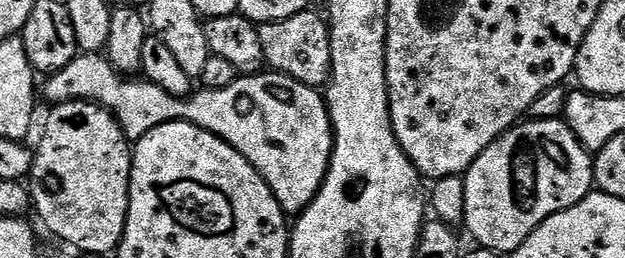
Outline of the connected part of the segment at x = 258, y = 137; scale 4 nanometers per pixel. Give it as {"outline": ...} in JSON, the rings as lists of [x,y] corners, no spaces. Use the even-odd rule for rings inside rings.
{"outline":[[[80,54],[70,62],[70,66],[51,73],[45,80],[48,81],[42,84],[43,99],[45,96],[52,100],[53,105],[65,104],[68,100],[89,100],[91,104],[99,104],[116,117],[120,129],[132,142],[141,140],[150,130],[175,120],[185,120],[187,124],[222,138],[256,167],[285,214],[299,214],[310,206],[322,186],[324,175],[328,173],[328,163],[332,160],[332,119],[328,117],[325,97],[317,89],[281,72],[261,70],[255,74],[241,75],[230,82],[230,86],[222,86],[220,90],[204,88],[193,91],[191,96],[171,96],[146,79],[129,78],[117,72],[115,66],[103,55]]]}

